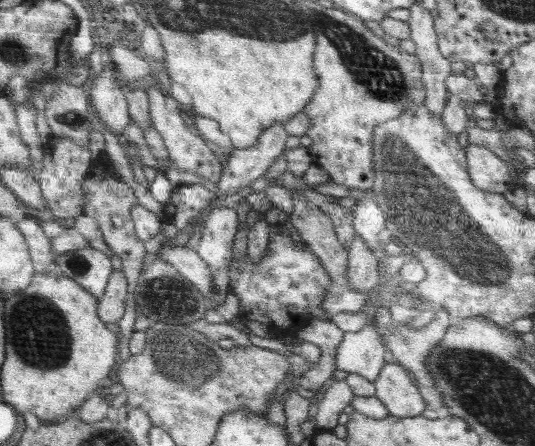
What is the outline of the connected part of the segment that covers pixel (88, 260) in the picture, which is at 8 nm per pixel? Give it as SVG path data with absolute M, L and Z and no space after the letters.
M92 247L65 251L57 257L55 265L64 277L76 280L98 299L105 293L112 274L106 253Z

